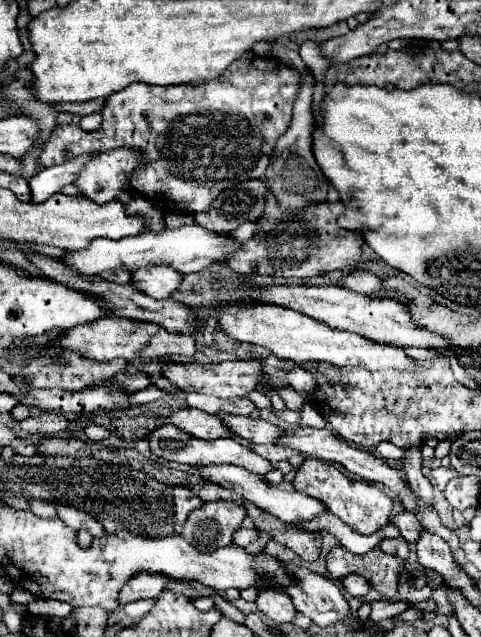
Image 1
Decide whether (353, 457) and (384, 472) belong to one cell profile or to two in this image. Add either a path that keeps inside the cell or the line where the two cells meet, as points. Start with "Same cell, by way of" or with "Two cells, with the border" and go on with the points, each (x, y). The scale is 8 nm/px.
Same cell, by way of (368, 463)

